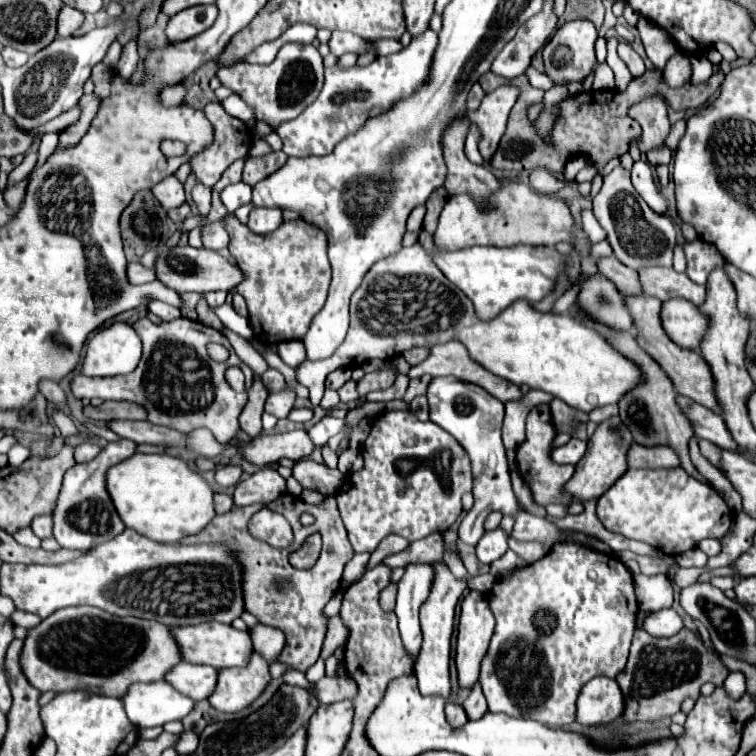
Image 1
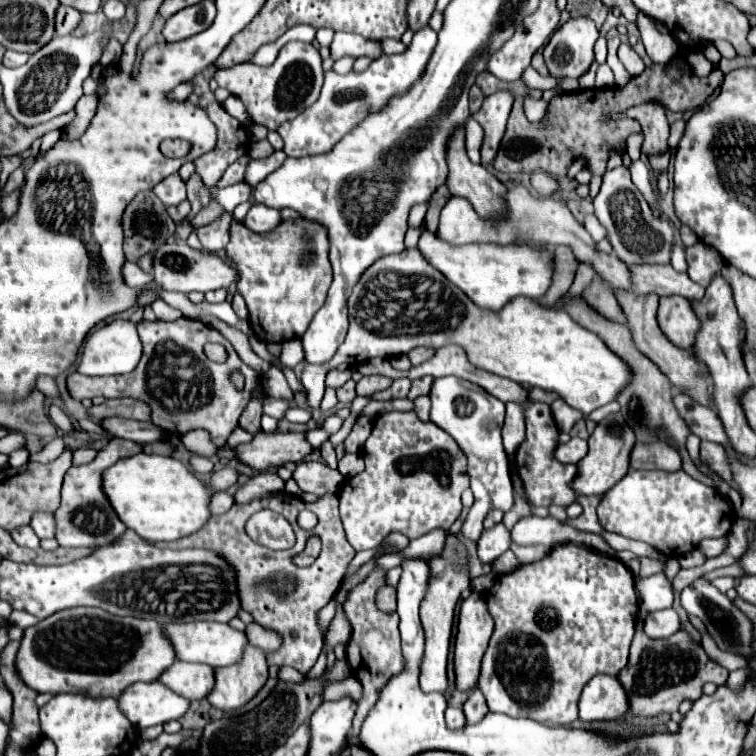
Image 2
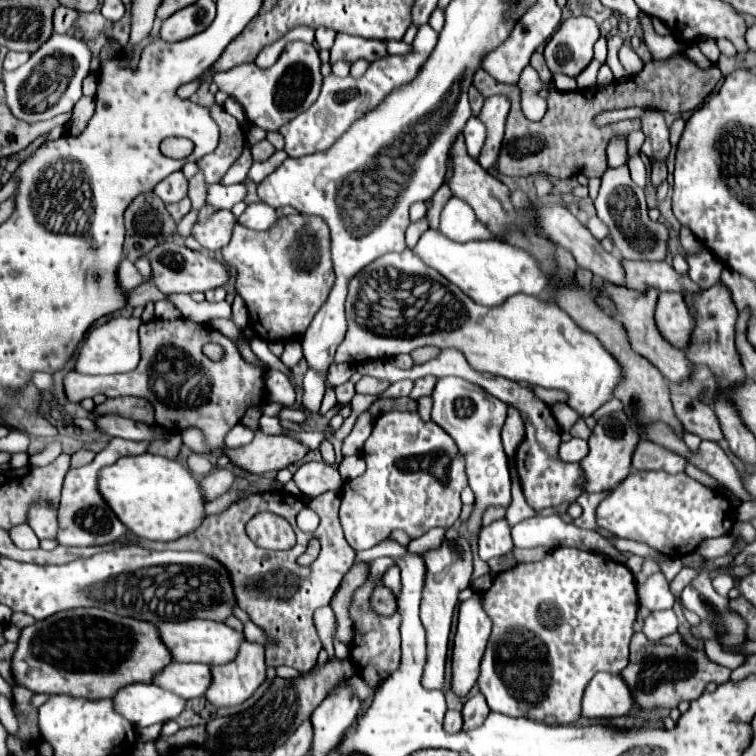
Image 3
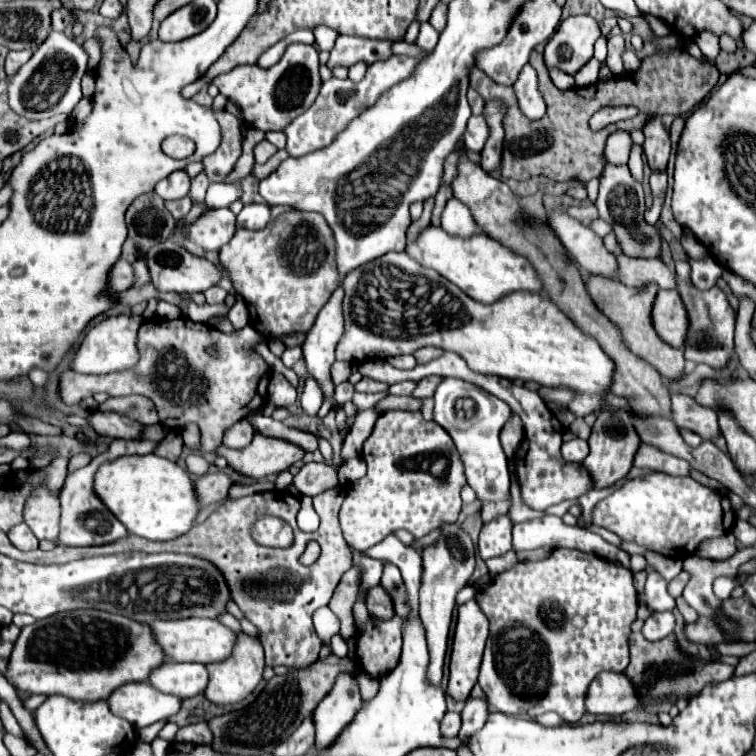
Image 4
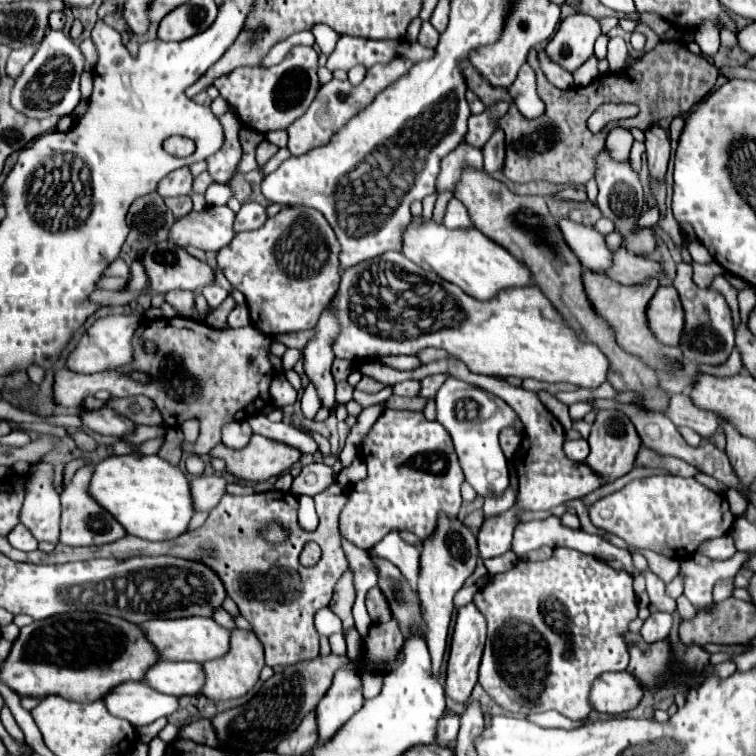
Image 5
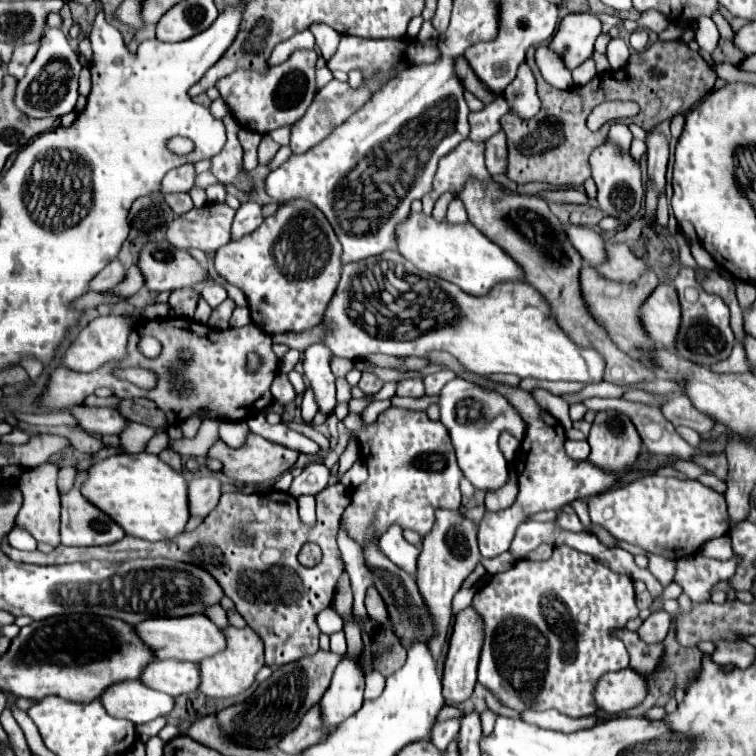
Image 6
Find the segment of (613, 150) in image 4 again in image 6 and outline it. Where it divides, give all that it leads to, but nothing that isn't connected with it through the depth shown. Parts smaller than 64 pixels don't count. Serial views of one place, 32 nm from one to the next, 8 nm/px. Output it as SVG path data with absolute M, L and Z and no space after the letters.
M616 122L616 124L612 124L610 126L610 134L608 134L614 142L618 142L622 148L630 148L630 142L632 142L632 132L628 130L628 126L626 124L622 124L622 122Z

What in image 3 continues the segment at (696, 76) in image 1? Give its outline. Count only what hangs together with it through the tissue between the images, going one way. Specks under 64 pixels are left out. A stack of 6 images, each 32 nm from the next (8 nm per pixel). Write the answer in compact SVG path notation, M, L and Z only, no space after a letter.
M690 44L690 46L686 48L686 54L688 54L688 56L690 56L690 58L700 66L700 68L708 68L708 66L712 66L710 60L700 52L700 48L698 48L696 44Z

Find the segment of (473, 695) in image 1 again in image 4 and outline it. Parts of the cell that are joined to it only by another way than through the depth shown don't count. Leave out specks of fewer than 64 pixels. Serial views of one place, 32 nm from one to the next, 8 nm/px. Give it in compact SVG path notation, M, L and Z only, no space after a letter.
M468 698L466 706L462 710L462 728L460 728L460 740L468 740L468 736L472 736L472 732L478 732L488 718L488 708L484 704L484 700L480 698Z

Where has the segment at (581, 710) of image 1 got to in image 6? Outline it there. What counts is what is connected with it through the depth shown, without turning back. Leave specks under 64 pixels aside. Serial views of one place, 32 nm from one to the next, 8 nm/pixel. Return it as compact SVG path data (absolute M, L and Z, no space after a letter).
M634 668L604 674L596 686L598 708L608 714L622 714L642 704L648 694L648 680Z

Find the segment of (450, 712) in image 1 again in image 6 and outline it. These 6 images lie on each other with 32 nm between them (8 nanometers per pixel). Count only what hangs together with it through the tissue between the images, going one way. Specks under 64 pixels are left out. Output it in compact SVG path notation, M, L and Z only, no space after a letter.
M452 718L452 720L446 720L446 722L438 722L434 728L432 728L432 742L438 746L438 748L446 748L454 738L456 738L456 732L460 728L460 720Z

